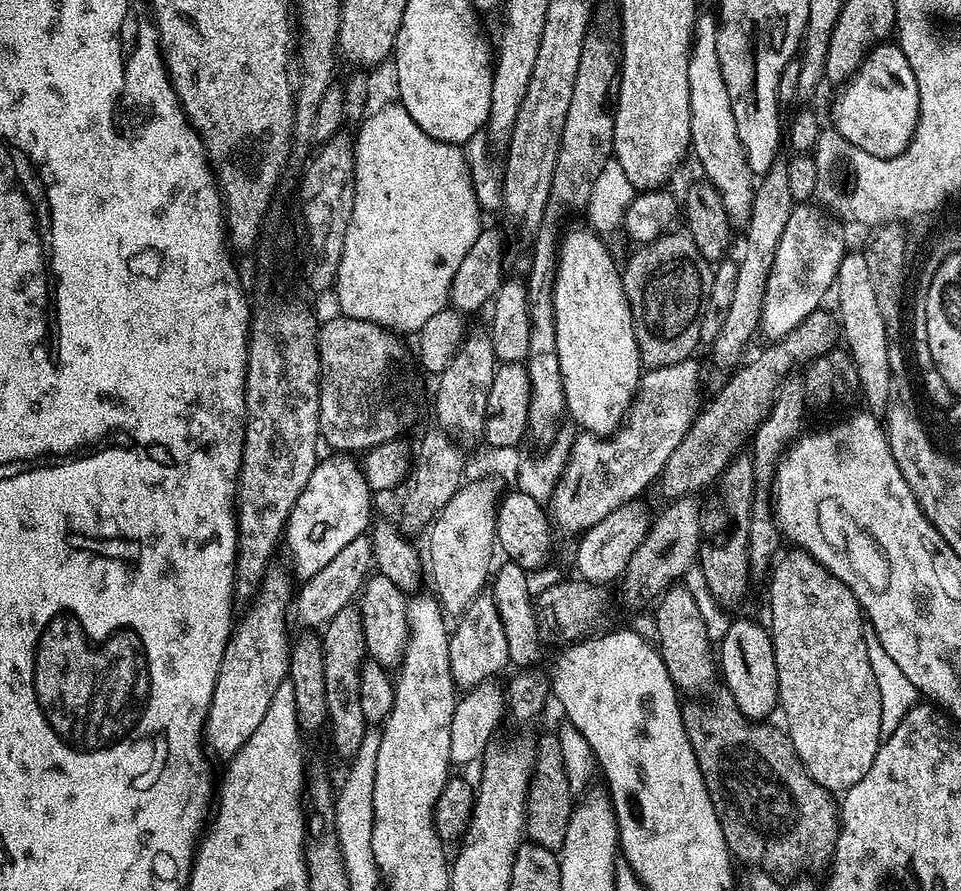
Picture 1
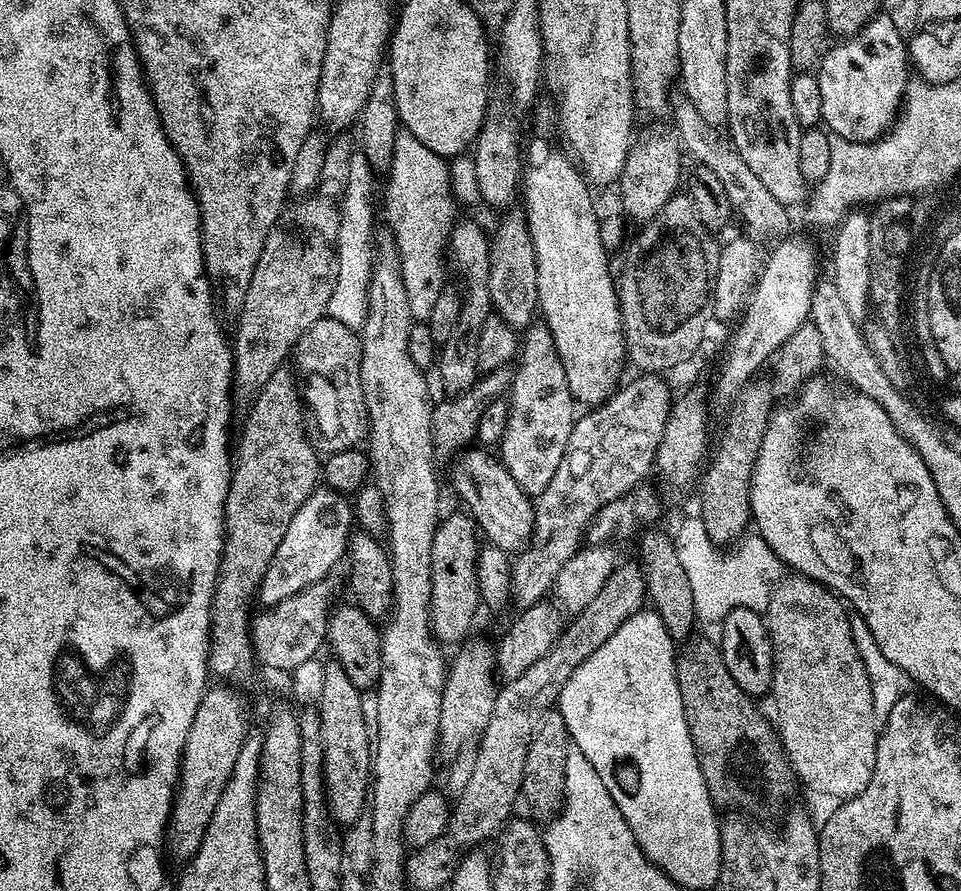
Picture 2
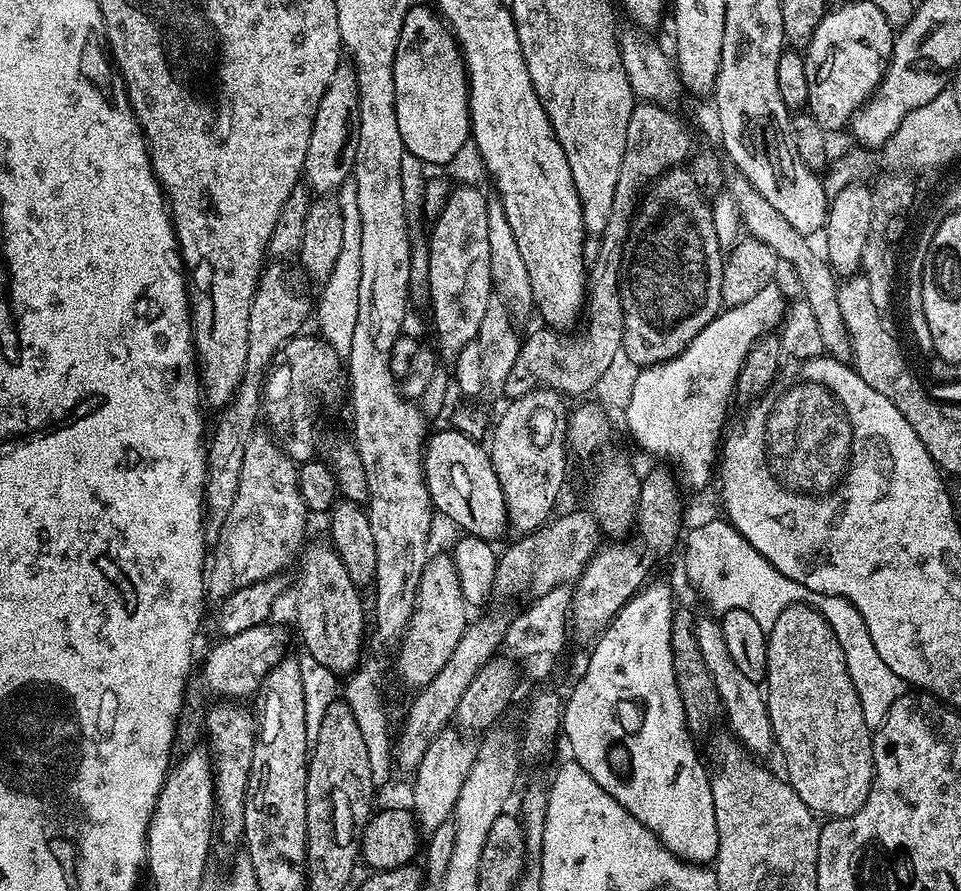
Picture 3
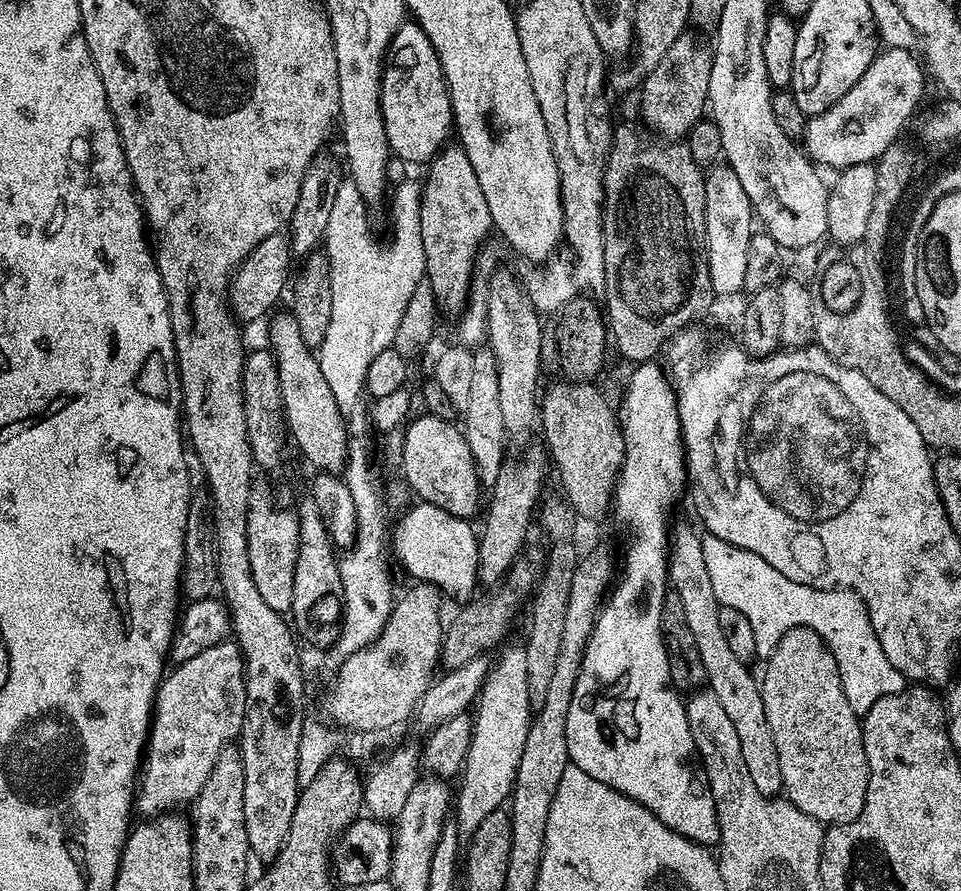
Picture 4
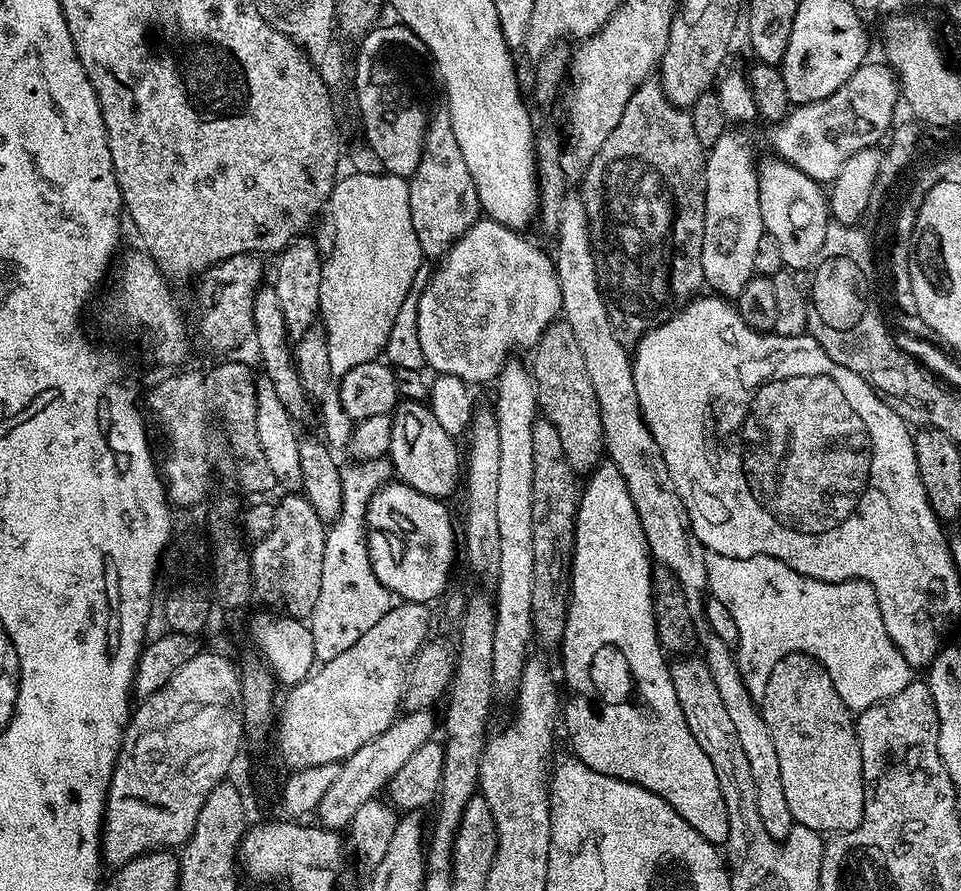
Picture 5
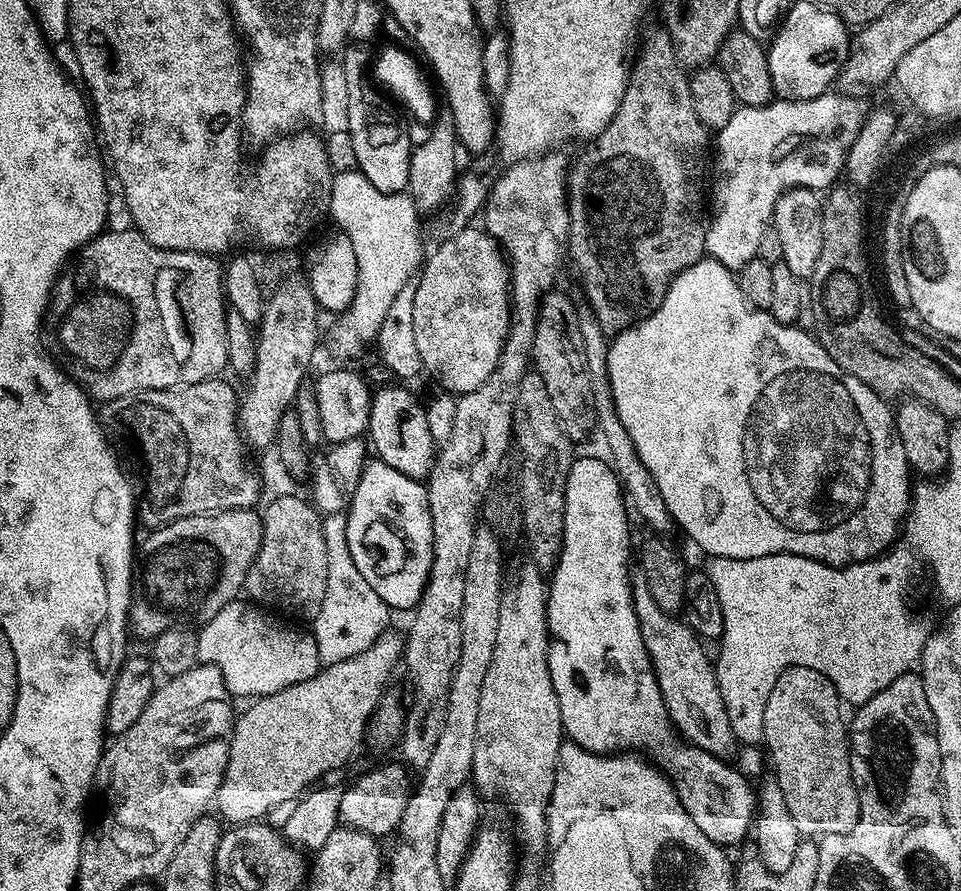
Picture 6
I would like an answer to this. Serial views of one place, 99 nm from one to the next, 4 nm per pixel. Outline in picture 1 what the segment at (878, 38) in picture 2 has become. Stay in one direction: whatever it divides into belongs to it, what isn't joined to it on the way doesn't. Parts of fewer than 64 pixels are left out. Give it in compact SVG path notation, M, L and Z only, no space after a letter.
M899 43L877 44L841 88L844 89L832 104L830 120L837 134L855 151L874 154L874 158L889 160L901 156L916 133L920 107L918 82L914 82L914 70L910 70L910 62L906 62Z

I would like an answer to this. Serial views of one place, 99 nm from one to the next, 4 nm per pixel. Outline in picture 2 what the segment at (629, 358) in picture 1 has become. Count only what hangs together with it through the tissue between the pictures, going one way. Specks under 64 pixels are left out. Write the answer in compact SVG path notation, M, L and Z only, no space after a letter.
M534 140L529 146L527 143L526 159L522 164L522 207L528 217L528 229L534 242L538 266L539 315L554 338L554 346L562 358L562 366L566 366L566 382L570 382L573 400L581 405L588 404L584 406L599 406L613 395L617 387L616 379L619 378L620 371L626 368L624 327L620 321L614 272L608 269L610 252L602 242L600 220L592 209L593 189L579 167L565 156L544 140Z

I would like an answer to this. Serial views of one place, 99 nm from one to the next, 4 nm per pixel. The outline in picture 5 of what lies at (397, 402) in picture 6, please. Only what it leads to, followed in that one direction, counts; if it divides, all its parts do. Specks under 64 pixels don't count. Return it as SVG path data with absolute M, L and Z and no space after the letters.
M404 400L397 403L391 413L392 433L387 459L392 461L392 471L398 477L399 483L409 484L427 496L448 498L456 488L456 483L462 480L462 448L457 441L434 418L427 403Z

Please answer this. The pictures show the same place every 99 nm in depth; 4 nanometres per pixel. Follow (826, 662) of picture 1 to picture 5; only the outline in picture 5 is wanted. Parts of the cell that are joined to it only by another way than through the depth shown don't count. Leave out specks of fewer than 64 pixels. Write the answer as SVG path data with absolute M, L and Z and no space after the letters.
M804 652L783 656L768 676L762 701L764 721L778 750L778 766L782 766L782 790L786 790L786 806L801 828L821 834L852 832L864 821L864 767L860 743L849 705L842 702L834 682L820 661Z

